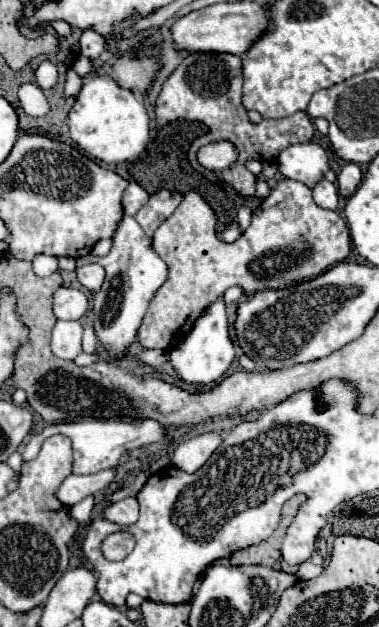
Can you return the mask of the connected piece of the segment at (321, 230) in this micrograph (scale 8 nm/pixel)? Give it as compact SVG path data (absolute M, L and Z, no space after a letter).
M290 179L278 181L278 185L270 191L270 195L262 201L262 205L252 213L252 221L248 229L234 243L224 243L222 239L218 239L216 213L194 191L186 193L184 201L176 207L176 211L156 229L152 241L156 253L160 253L164 261L168 261L170 273L168 273L168 281L158 289L156 297L150 301L148 313L144 315L142 325L138 329L138 341L146 349L162 349L162 351L174 349L192 329L200 313L216 299L220 299L228 287L238 285L246 293L256 293L262 289L282 289L292 283L310 281L318 277L332 265L344 261L350 253L350 231L344 217L340 217L340 213L336 211L318 207L312 201L312 191L304 183Z

